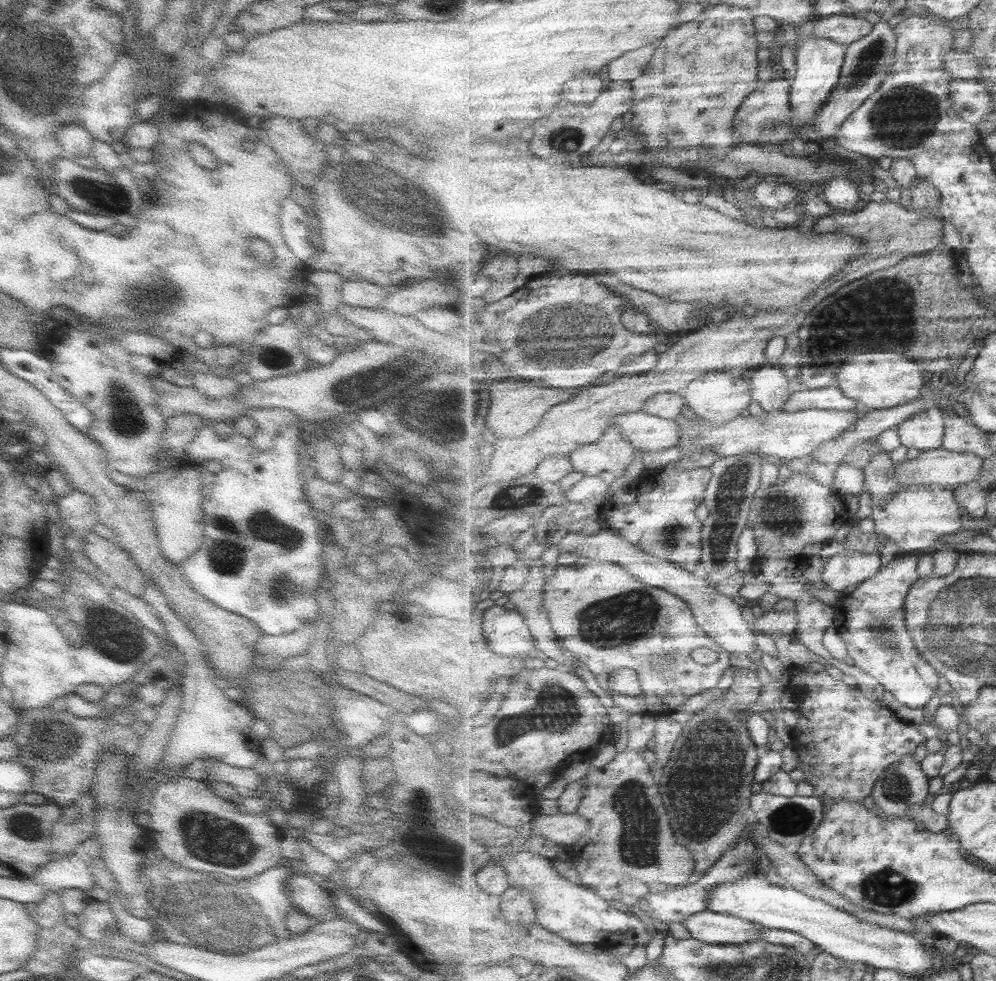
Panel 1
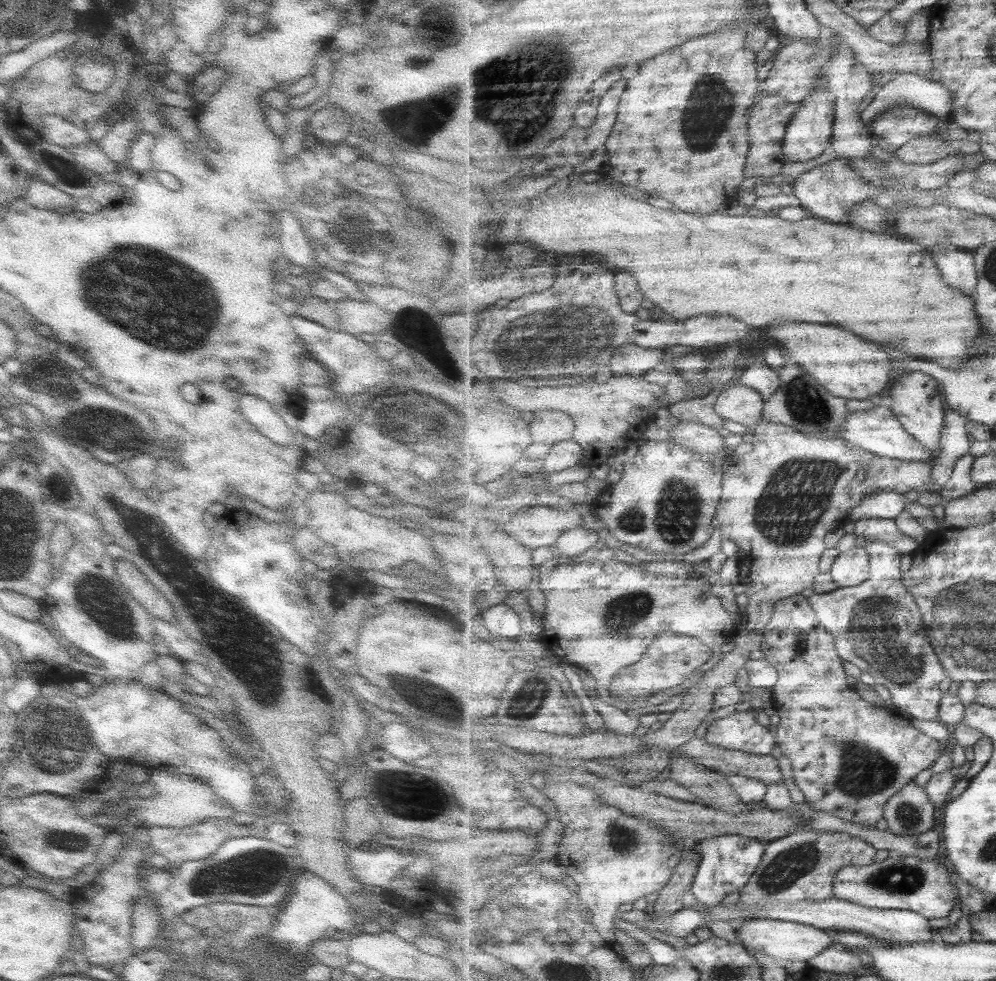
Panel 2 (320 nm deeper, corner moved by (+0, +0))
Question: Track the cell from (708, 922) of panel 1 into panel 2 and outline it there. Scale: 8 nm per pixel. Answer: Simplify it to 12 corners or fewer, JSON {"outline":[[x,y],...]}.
{"outline":[[776,919],[736,927],[740,942],[779,962],[810,963],[836,946],[820,928]]}

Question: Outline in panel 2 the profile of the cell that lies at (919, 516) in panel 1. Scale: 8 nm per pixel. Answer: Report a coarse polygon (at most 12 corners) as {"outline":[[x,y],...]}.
{"outline":[[945,417],[944,437],[932,467],[932,492],[939,493],[961,456],[970,453],[968,418]]}

